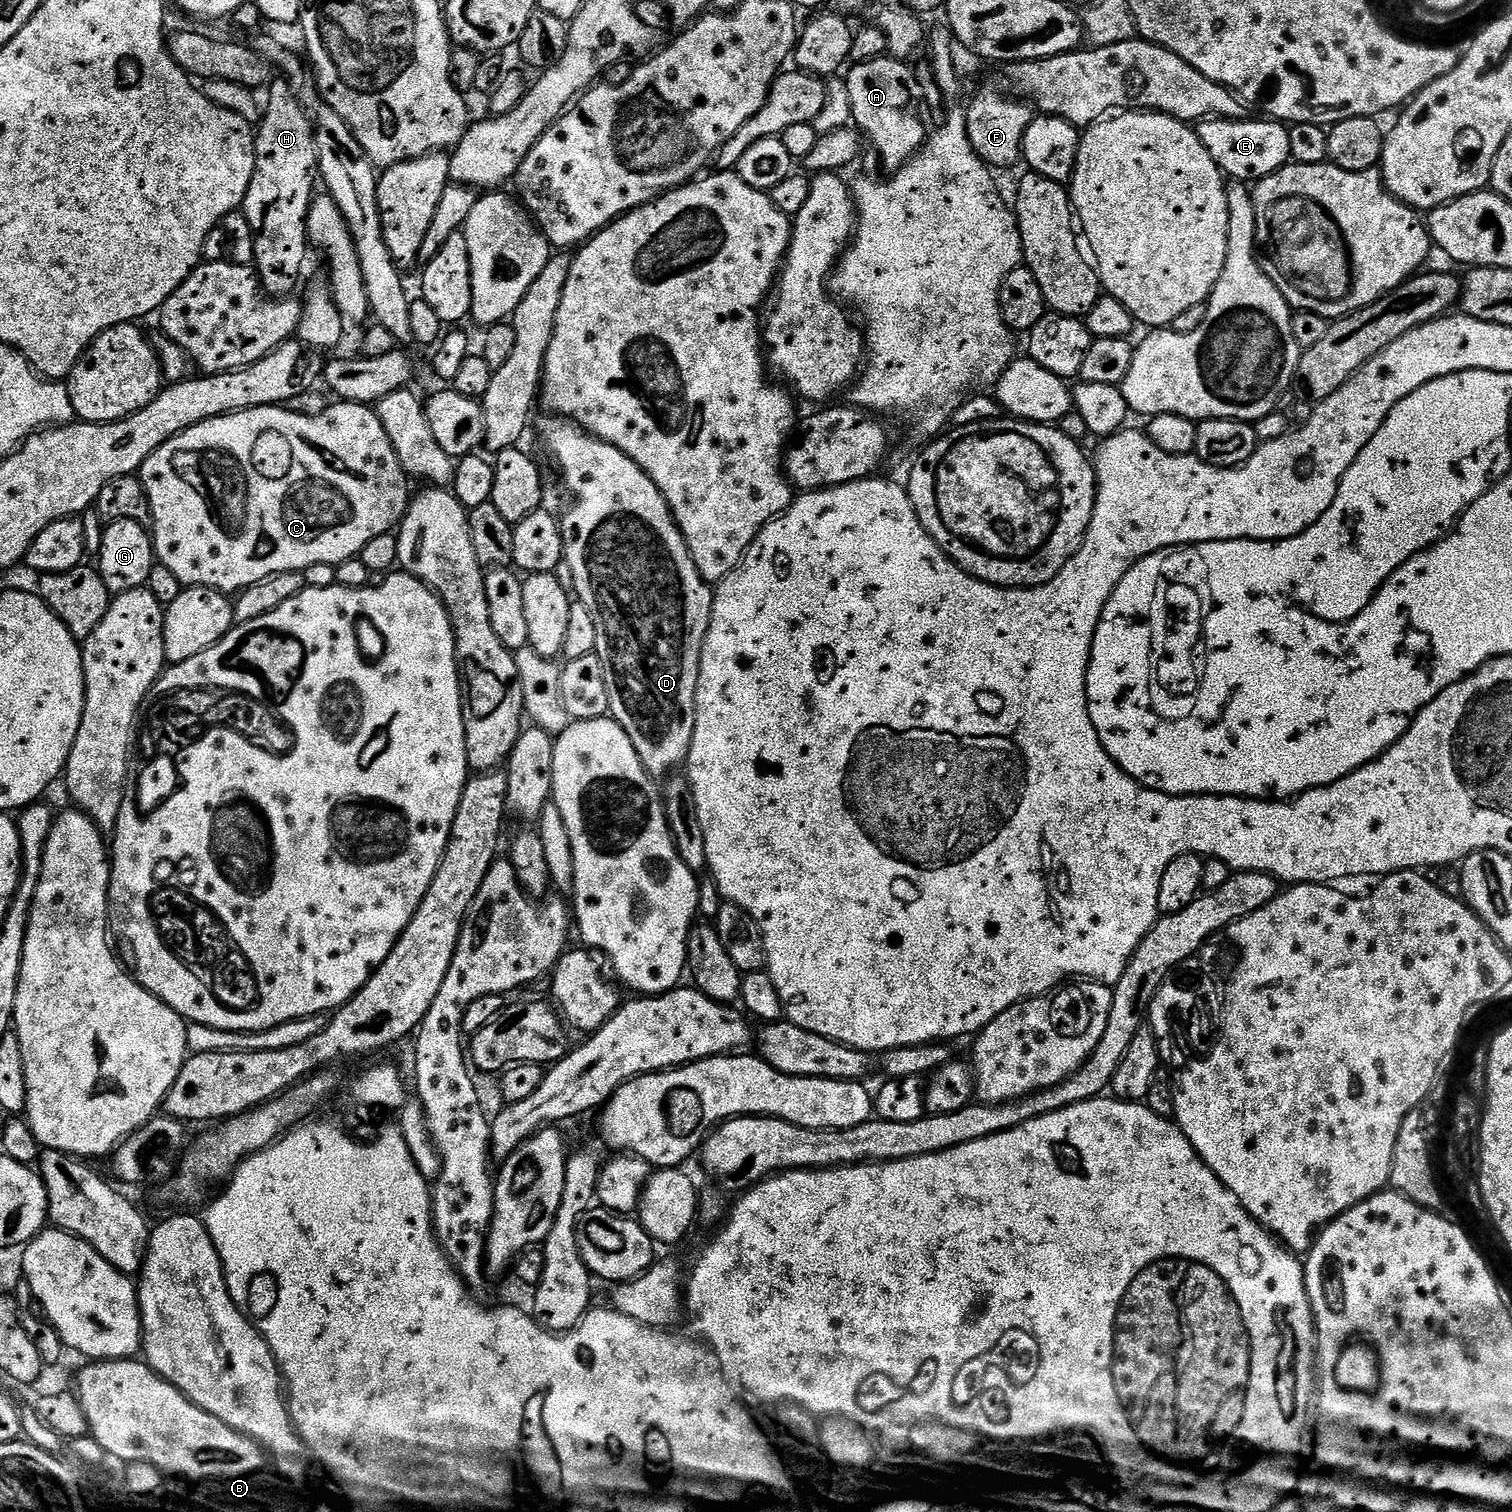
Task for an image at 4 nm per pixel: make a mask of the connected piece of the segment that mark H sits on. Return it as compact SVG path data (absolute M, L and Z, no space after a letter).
M274 84L267 89L268 105L265 108L263 105L260 129L254 133L254 174L246 190L242 213L252 231L252 256L256 259L254 267L261 289L269 297L288 298L295 293L292 291L310 253L308 211L314 199L312 176L314 180L317 171L316 134L314 121L301 97L297 93L295 96L288 84Z

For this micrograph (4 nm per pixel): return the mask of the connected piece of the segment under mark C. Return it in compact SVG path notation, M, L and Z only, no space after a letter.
M336 402L322 414L318 414L318 418L290 414L284 406L245 408L243 412L215 416L206 422L190 426L185 432L178 433L158 450L154 450L154 454L146 458L138 475L152 511L150 531L157 561L164 564L166 570L170 570L170 574L174 574L174 578L178 578L182 586L213 588L225 594L239 594L245 588L254 586L274 574L303 572L305 568L317 566L318 563L337 565L357 559L362 546L366 546L370 538L378 538L382 534L392 532L399 525L410 503L409 477L398 462L398 454L394 454L394 446L390 446L390 438L386 438L386 430L382 430L382 422L377 418L375 411L366 404Z

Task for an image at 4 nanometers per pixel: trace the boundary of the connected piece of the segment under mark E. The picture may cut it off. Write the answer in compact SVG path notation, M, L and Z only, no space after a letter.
M1271 118L1260 120L1201 120L1195 125L1194 131L1202 146L1214 158L1225 177L1232 180L1255 182L1274 174L1291 161L1290 134L1283 123Z

